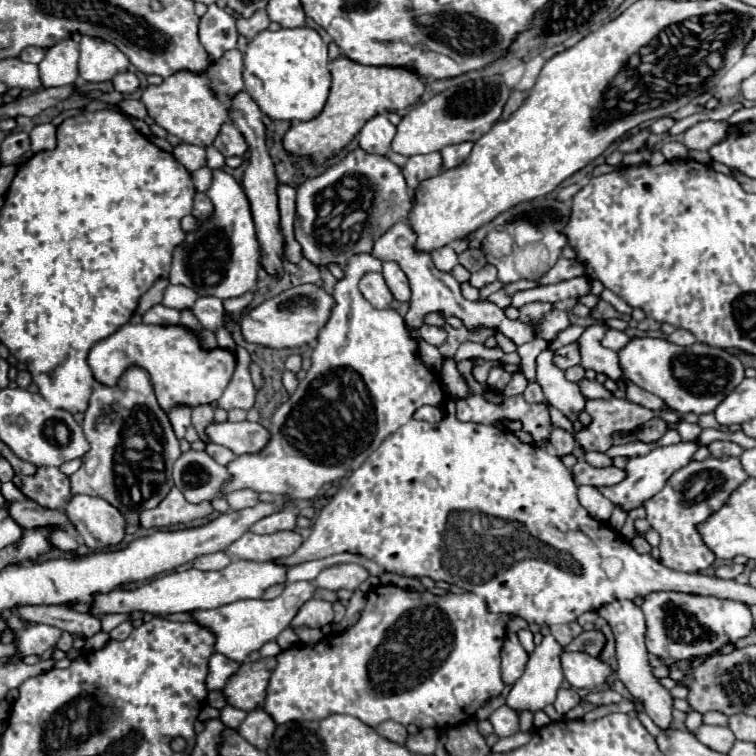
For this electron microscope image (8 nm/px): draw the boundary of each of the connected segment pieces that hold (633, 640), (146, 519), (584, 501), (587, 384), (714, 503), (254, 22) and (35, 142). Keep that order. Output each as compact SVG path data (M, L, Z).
M616 600L598 610L598 614L612 626L612 632L616 636L616 656L618 656L618 672L616 676L628 686L632 696L644 704L646 714L664 730L668 728L672 720L672 696L666 688L660 686L658 678L652 674L652 666L648 662L648 650L644 646L644 614L640 606L636 606L632 600Z
M174 486L170 494L160 502L158 508L142 512L140 514L140 524L144 528L162 528L162 526L172 526L172 524L186 524L196 518L206 518L214 510L210 502L200 502L200 504L190 504L182 492Z
M580 486L578 488L578 500L588 510L588 514L592 518L598 518L600 522L608 522L608 518L612 516L614 504L608 498L604 498L600 494L600 490L594 486Z
M582 378L582 380L578 382L578 386L580 386L582 396L588 398L588 400L596 400L596 398L612 398L612 396L614 396L614 394L612 394L608 388L604 388L604 384L600 384L598 380L586 380L586 378Z
M712 456L702 462L690 460L668 478L666 486L644 504L650 526L660 532L662 538L658 558L662 566L678 572L706 572L714 564L716 558L710 550L706 550L702 538L698 538L696 524L704 522L710 514L714 514L714 510L720 510L726 504L730 490L736 490L746 478L748 474L742 470L738 458L718 460Z
M258 10L258 12L254 12L250 18L240 18L240 20L236 22L238 32L240 32L242 36L246 36L248 40L254 38L254 34L266 30L268 24L270 24L270 18L266 18L266 12L264 12L264 10Z
M40 124L30 132L32 152L54 150L56 148L56 126L54 124Z

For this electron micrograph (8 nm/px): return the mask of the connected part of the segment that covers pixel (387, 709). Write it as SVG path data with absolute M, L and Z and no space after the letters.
M380 584L368 592L366 608L354 626L346 628L344 632L324 636L320 642L310 644L310 646L292 646L288 650L282 650L276 656L276 668L272 670L272 676L270 676L270 682L266 688L264 710L266 710L266 714L270 714L270 718L276 724L284 724L290 720L322 720L330 714L348 714L348 716L362 720L364 724L368 724L372 728L376 728L378 724L382 724L386 720L394 720L402 726L416 724L420 728L450 728L450 726L462 724L468 718L472 718L476 714L476 710L490 698L500 696L500 692L504 688L504 682L500 678L500 648L504 642L504 636L506 636L506 616L488 612L486 602L482 602L482 598L478 598L472 592L462 592L462 594L448 592L444 596L434 596L432 592L412 592L412 590L404 590L398 586Z

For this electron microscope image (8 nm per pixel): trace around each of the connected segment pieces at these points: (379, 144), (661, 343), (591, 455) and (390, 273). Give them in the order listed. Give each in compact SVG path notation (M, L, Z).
M378 114L362 126L358 134L358 144L368 154L384 156L390 150L394 134L396 134L396 126L386 116Z
M632 338L618 350L618 362L626 380L660 396L680 416L686 412L714 412L714 406L718 406L718 402L722 402L722 398L744 380L744 366L738 356L702 342L678 346L666 338Z
M588 452L586 454L586 462L596 466L596 468L606 468L606 466L612 464L612 460L606 454L602 454L602 452Z
M386 262L382 276L394 296L394 300L398 302L410 302L410 286L408 286L408 278L406 274L394 264L394 262Z

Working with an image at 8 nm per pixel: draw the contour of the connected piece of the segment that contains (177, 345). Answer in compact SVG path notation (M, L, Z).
M124 324L108 338L96 342L88 352L88 366L92 368L94 378L106 386L114 386L122 372L134 364L150 374L158 404L170 412L170 408L178 404L198 406L218 400L234 374L236 358L222 348L204 350L196 336L182 326L148 324Z

